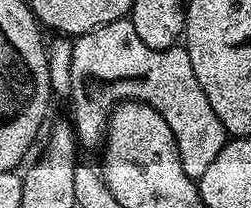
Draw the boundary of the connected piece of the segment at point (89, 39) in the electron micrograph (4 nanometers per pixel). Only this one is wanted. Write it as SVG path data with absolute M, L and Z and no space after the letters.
M132 19L116 20L99 30L76 37L72 41L71 54L71 123L82 145L93 148L102 143L109 114L118 104L138 100L149 104L171 126L171 134L177 143L181 165L195 181L219 158L219 150L227 143L227 133L219 114L211 110L195 70L191 70L191 58L183 46L151 50L143 46L139 34L135 34Z

